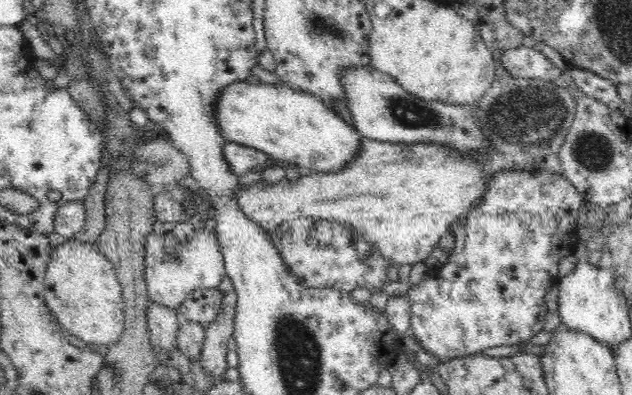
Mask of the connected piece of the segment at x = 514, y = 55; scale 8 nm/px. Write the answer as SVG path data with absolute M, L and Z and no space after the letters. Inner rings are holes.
M532 44L508 48L501 57L503 68L514 78L554 80L566 71L552 64L542 52L534 50Z

